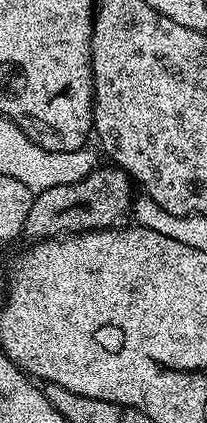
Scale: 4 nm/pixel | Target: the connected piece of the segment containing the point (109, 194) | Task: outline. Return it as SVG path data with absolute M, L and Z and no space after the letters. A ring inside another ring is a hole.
M107 163L97 167L85 179L61 187L49 187L35 194L23 233L31 239L50 239L90 229L118 229L128 224L133 213L133 182L124 169Z

